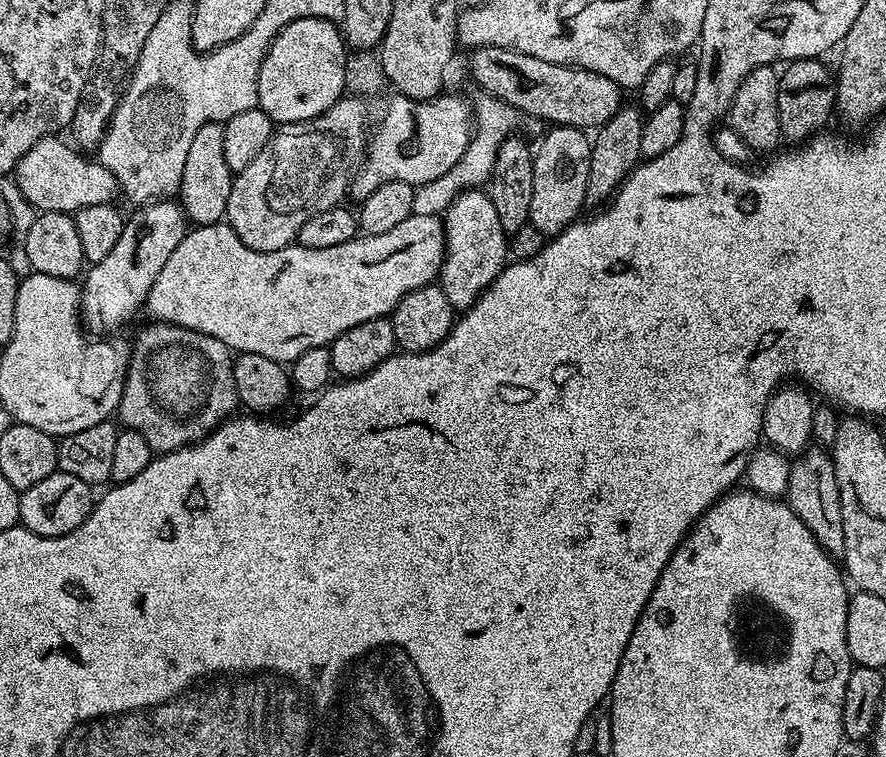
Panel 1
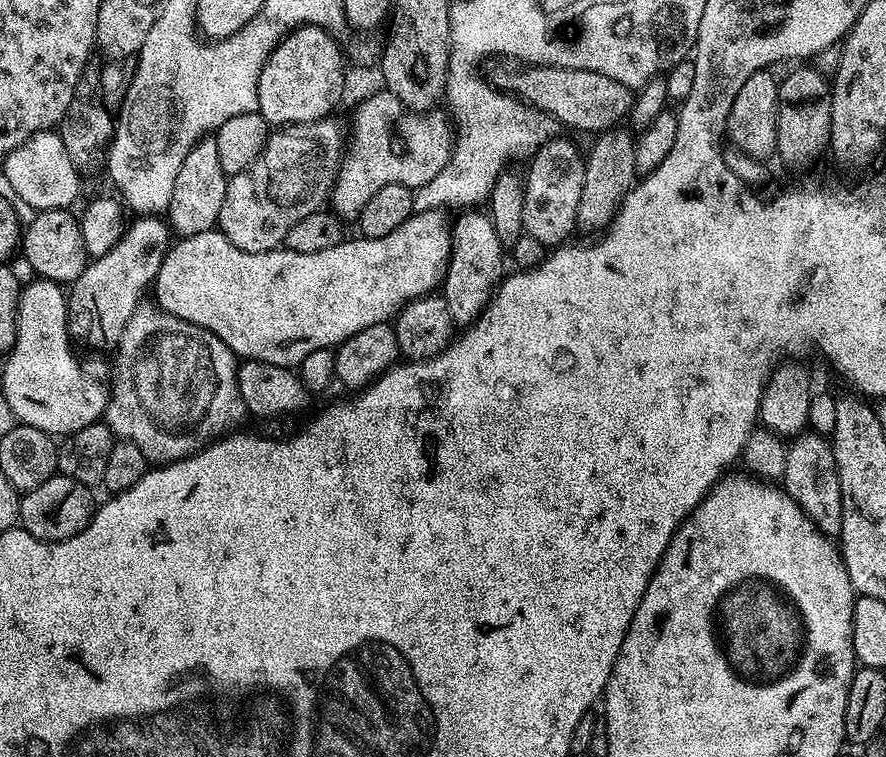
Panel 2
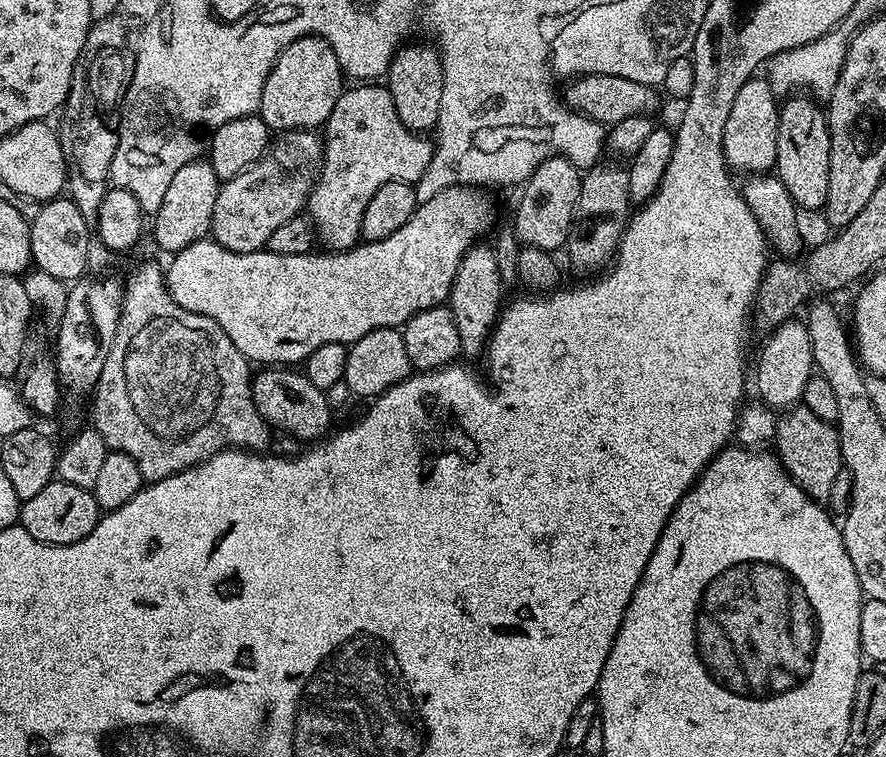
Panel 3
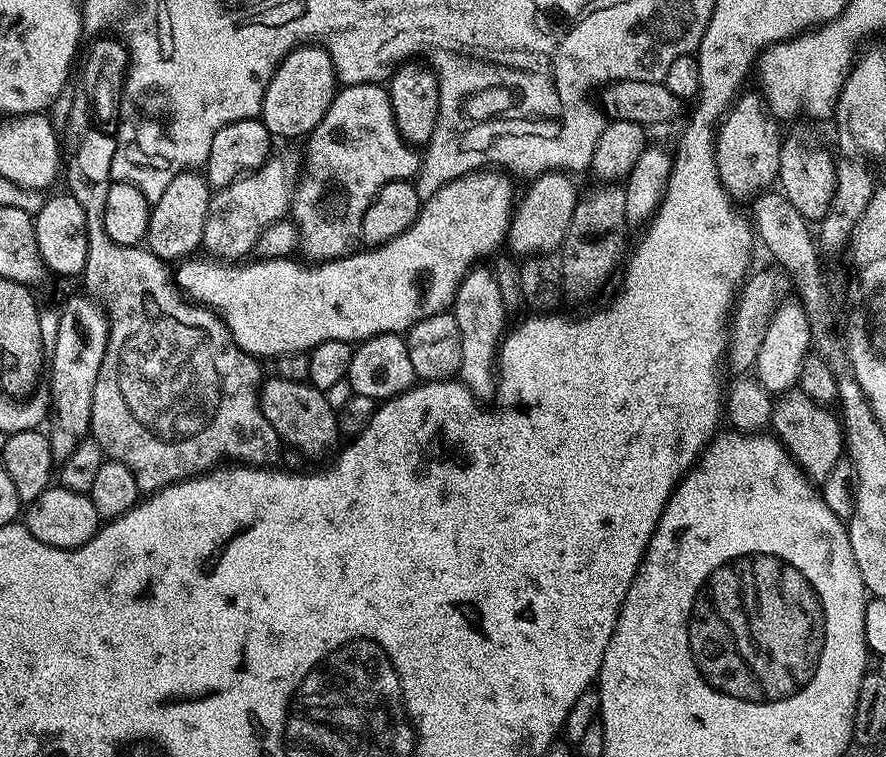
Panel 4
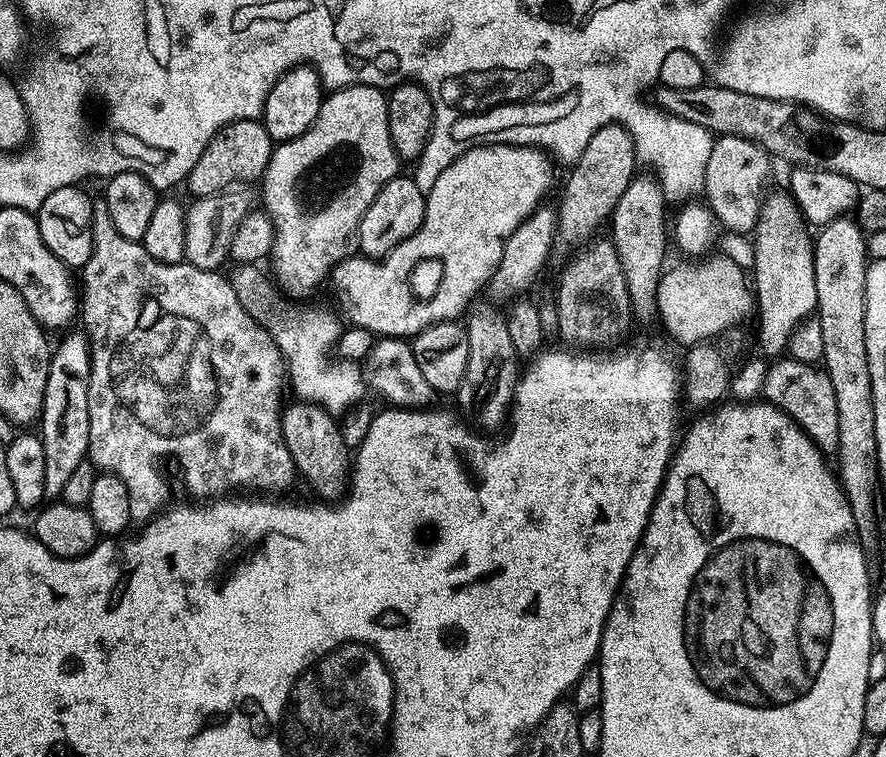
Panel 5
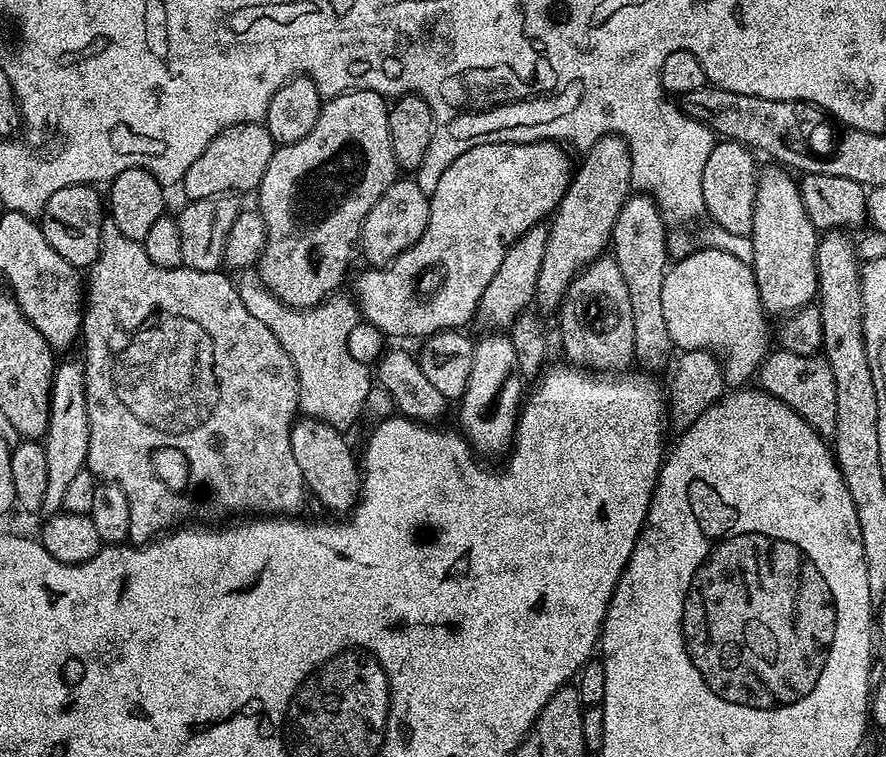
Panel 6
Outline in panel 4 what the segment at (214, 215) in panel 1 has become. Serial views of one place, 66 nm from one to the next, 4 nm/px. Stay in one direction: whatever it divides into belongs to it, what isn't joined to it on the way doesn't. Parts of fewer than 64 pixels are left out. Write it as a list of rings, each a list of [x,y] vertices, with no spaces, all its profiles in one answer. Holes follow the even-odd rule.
[[[199,171],[183,172],[174,178],[174,182],[170,182],[170,186],[166,186],[166,190],[162,194],[162,198],[158,198],[152,204],[152,213],[150,214],[150,222],[148,223],[148,234],[146,237],[146,247],[149,252],[158,257],[159,260],[165,262],[183,262],[193,255],[195,248],[199,249],[204,242],[204,223],[208,217],[208,203],[212,200],[212,192],[210,191],[205,177]]]

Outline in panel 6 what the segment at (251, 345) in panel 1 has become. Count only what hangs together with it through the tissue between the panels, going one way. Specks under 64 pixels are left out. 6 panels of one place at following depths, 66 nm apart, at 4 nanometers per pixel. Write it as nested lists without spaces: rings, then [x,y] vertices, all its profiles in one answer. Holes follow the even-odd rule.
[[[537,140],[535,144],[479,144],[470,150],[466,150],[466,154],[462,154],[454,162],[450,162],[450,166],[446,166],[442,178],[438,178],[438,186],[430,194],[428,202],[430,218],[422,238],[418,238],[418,242],[414,242],[412,248],[407,248],[391,264],[369,267],[367,269],[369,272],[364,272],[357,278],[354,296],[358,301],[359,311],[362,313],[363,319],[375,326],[378,331],[388,338],[390,336],[420,336],[419,338],[427,338],[436,332],[463,329],[465,327],[463,324],[471,316],[473,319],[477,315],[482,290],[486,290],[486,286],[490,286],[490,278],[494,278],[494,274],[498,274],[498,266],[502,266],[502,258],[506,258],[506,250],[523,232],[533,228],[535,224],[541,223],[545,218],[551,217],[555,213],[560,199],[564,197],[564,191],[568,188],[570,179],[570,167],[568,168],[568,160],[564,157],[563,151],[565,152],[565,149],[559,143],[550,140]]]

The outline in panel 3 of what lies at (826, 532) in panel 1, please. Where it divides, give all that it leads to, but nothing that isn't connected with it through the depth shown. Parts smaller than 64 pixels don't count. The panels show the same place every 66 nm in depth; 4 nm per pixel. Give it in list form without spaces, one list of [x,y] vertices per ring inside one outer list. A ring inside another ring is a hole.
[[[793,406],[776,421],[774,448],[788,475],[811,500],[825,502],[831,498],[840,472],[842,476],[840,434],[831,423],[818,418],[805,406]]]

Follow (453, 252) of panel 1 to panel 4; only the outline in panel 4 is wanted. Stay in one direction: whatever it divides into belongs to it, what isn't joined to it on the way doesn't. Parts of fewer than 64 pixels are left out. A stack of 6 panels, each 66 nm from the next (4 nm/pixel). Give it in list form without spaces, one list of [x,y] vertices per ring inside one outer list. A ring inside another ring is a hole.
[[[477,266],[464,275],[464,281],[456,288],[456,297],[452,299],[450,311],[458,322],[458,330],[462,334],[459,379],[472,391],[477,400],[488,402],[496,394],[500,345],[506,335],[506,313],[502,302],[502,290],[498,290],[493,269],[484,267]]]

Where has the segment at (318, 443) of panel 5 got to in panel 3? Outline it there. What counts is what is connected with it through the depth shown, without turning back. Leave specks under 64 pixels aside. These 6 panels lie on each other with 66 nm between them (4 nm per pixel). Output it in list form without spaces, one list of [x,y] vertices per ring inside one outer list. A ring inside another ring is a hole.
[[[268,366],[260,372],[257,371],[252,378],[252,397],[258,414],[262,414],[262,418],[273,429],[281,428],[300,440],[319,441],[329,435],[333,427],[334,408],[329,397],[324,390],[314,386],[303,371],[289,370],[284,366]]]

